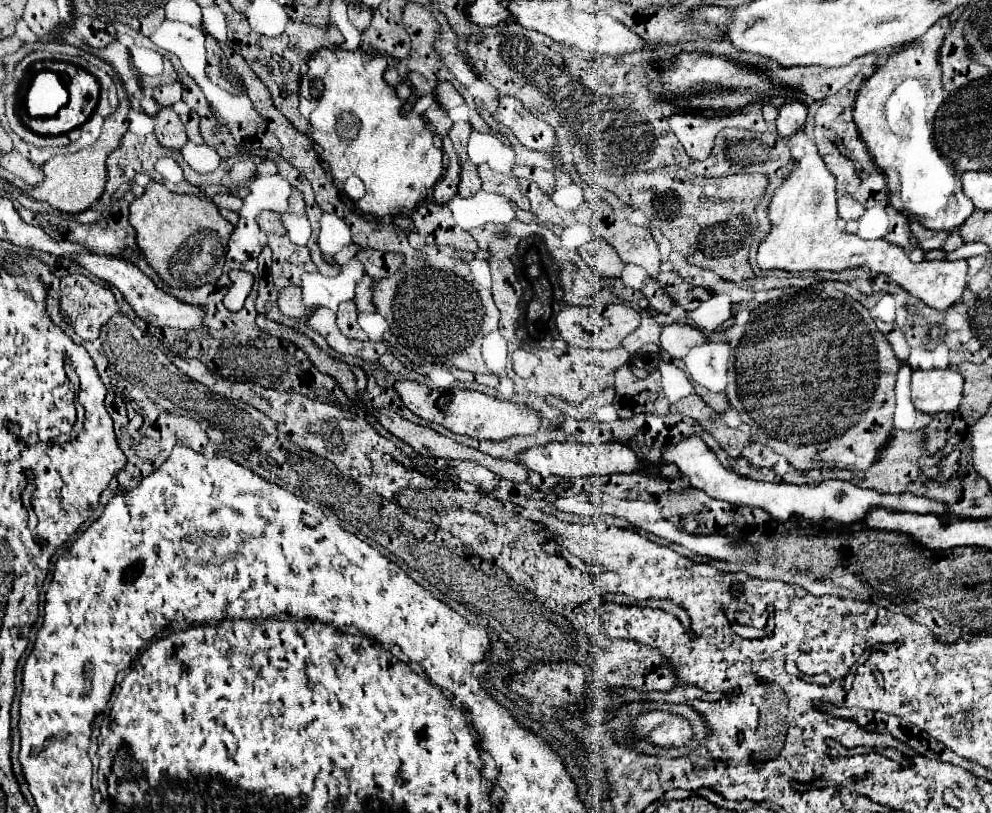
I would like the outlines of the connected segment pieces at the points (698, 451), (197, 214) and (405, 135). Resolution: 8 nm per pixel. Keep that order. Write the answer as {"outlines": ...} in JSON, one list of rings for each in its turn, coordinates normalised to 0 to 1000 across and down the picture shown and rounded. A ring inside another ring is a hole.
{"outlines":[[[[697,535],[689,540],[682,547],[676,547],[668,555],[668,569],[682,572],[684,579],[691,584],[691,589],[697,594],[697,599],[711,604],[713,609],[721,614],[729,614],[735,619],[747,619],[747,621],[763,621],[769,624],[779,638],[783,641],[795,641],[803,638],[807,643],[824,643],[828,638],[840,638],[842,643],[858,646],[862,641],[868,641],[876,624],[892,624],[900,629],[920,629],[920,631],[943,631],[947,636],[957,636],[959,631],[951,619],[939,616],[934,611],[924,611],[918,606],[910,609],[888,609],[880,601],[868,601],[856,592],[830,592],[828,597],[783,597],[783,594],[769,594],[759,592],[753,587],[747,587],[739,579],[733,579],[721,557],[709,545],[707,538]]],[[[152,223],[146,237],[132,247],[130,274],[138,287],[138,301],[146,321],[170,353],[197,355],[223,341],[235,277],[221,264],[215,247],[172,237],[166,228]]],[[[324,60],[314,70],[311,90],[303,97],[303,117],[318,127],[318,134],[311,141],[311,169],[326,183],[324,196],[332,203],[338,230],[346,237],[348,220],[354,215],[362,218],[368,225],[368,240],[360,247],[360,257],[376,267],[414,264],[447,215],[447,186],[439,181],[436,161],[430,156],[424,141],[406,137],[406,124],[398,117],[398,109],[386,100],[390,80],[392,73],[388,68],[372,68],[364,60]],[[318,97],[326,100],[326,112],[320,119],[316,119],[311,105]]]]}

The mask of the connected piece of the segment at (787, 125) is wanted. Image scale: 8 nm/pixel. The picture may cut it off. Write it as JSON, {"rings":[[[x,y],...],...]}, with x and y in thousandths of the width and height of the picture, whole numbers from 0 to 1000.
{"rings":[[[797,124],[797,127],[791,127],[785,137],[785,144],[783,144],[783,166],[785,169],[795,169],[803,161],[809,159],[809,151],[814,146],[814,132],[805,124]]]}

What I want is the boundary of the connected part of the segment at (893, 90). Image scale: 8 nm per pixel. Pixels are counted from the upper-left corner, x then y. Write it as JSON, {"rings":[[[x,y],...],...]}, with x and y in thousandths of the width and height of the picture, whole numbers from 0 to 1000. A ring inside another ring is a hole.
{"rings":[[[951,21],[912,63],[898,68],[892,80],[870,100],[860,132],[866,169],[892,215],[898,252],[941,284],[961,284],[983,260],[979,245],[967,230],[959,198],[941,176],[941,146],[951,127],[947,60],[955,36],[957,21]]]}

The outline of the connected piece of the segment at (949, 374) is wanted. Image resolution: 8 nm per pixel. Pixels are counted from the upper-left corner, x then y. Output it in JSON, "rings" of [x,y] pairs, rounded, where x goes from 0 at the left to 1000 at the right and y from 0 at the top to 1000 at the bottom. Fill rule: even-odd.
{"rings":[[[924,454],[918,466],[920,498],[936,510],[963,508],[969,496],[971,464],[961,454]]]}

